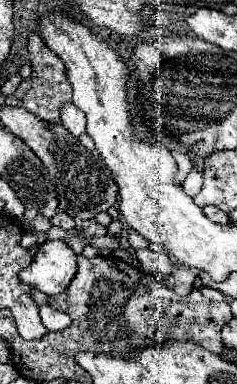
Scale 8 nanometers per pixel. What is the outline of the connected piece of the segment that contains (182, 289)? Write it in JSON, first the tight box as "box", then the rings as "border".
{"box":[164,266,196,296],"border":[[[186,266],[176,268],[176,270],[164,280],[164,284],[166,284],[172,292],[176,292],[178,296],[190,294],[190,290],[194,288],[194,282],[196,282],[196,272],[194,272],[192,268],[186,268]]]}

